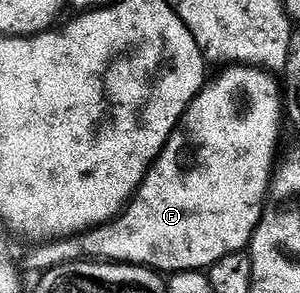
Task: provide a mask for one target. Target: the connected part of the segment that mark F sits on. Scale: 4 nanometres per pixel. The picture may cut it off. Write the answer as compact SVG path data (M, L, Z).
M250 66L250 110L246 112L242 106L236 106L234 100L230 102L230 90L214 94L212 88L203 85L201 92L190 102L182 121L146 171L145 178L125 209L101 226L31 245L34 247L20 261L21 269L45 272L69 262L101 260L128 266L145 266L155 272L202 272L216 264L220 256L245 251L262 218L272 165L276 160L274 144L278 140L282 122L284 124L284 94L279 83L277 86L274 82L277 82L275 75Z

